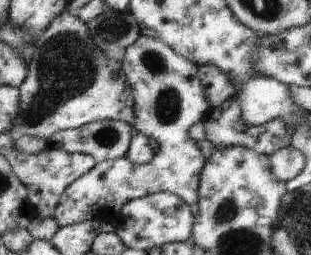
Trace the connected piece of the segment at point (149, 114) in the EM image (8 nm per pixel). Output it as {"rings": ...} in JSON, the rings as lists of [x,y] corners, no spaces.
{"rings":[[[139,35],[125,47],[119,67],[131,87],[135,130],[154,139],[159,150],[147,164],[135,165],[125,157],[96,163],[59,197],[52,214],[59,228],[99,217],[105,219],[109,214],[115,215],[125,203],[156,192],[177,195],[187,205],[196,203],[199,173],[205,160],[189,138],[188,129],[201,122],[210,105],[197,78],[196,66],[161,41]]]}

